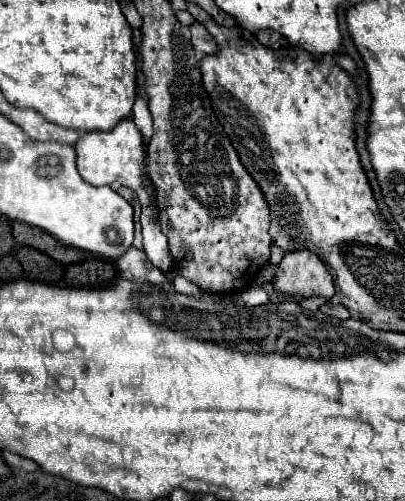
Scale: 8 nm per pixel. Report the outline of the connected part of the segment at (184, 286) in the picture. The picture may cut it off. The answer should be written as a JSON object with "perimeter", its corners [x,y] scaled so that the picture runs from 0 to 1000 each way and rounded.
{"perimeter":[[[430,547],[430,575],[435,575],[435,583],[469,587],[469,591],[479,591],[479,595],[494,595],[494,579],[484,575],[484,567],[474,567],[469,559],[459,559],[454,551]]]}

